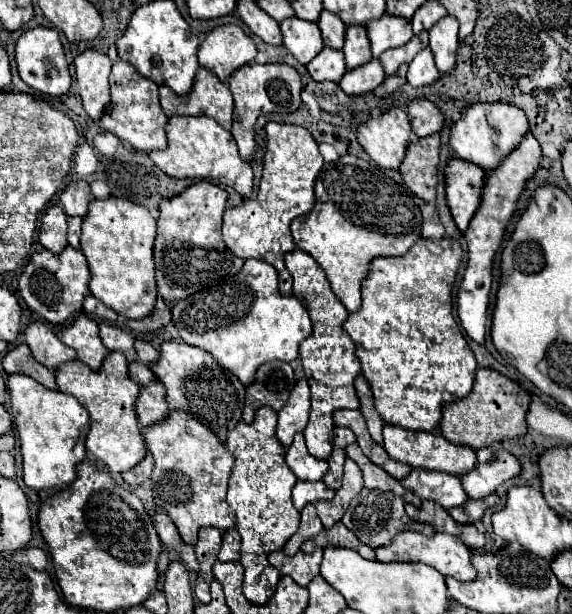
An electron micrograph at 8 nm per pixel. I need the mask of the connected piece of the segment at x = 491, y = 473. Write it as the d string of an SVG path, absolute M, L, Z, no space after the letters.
M494 445L494 459L490 463L478 463L474 471L464 473L460 481L470 499L482 499L496 491L496 487L502 485L504 481L516 477L518 473L520 473L518 459L500 445Z

